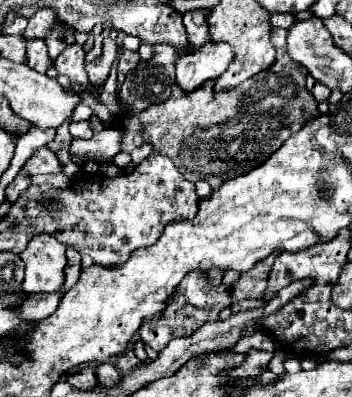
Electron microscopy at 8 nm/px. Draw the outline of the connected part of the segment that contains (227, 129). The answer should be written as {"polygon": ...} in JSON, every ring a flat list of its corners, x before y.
{"polygon":[[273,28,270,40,277,51,275,64,267,68,267,72,259,72,247,82,239,84,233,90,215,92,213,80,199,86,195,92,185,94,179,86,173,88,167,102,151,104,145,110,133,110,123,104,117,96,117,104,121,106,123,118,123,144,125,152,133,152,141,144,151,144,155,154,165,154,177,160,177,166,189,170,189,180,221,176,219,160,237,156,243,162,261,164,267,160,291,134,303,128,305,122,317,118,317,100,305,88,307,72,301,64,293,62,286,47,287,30]]}

